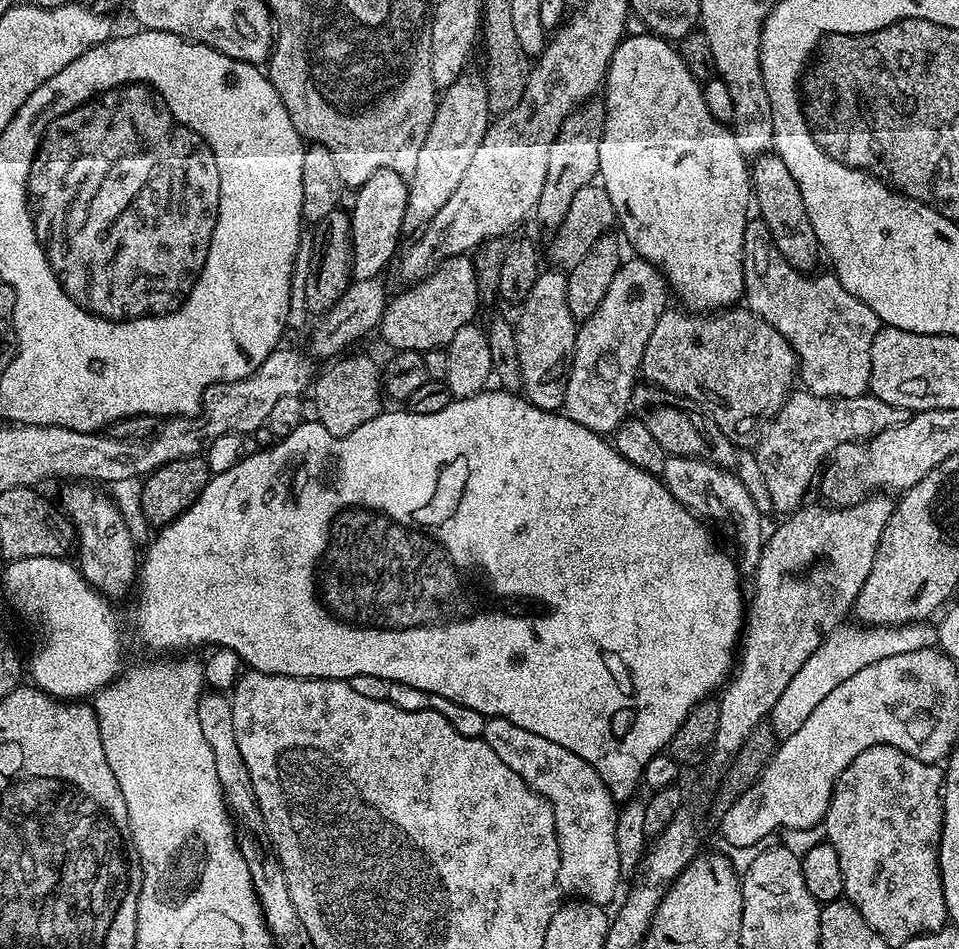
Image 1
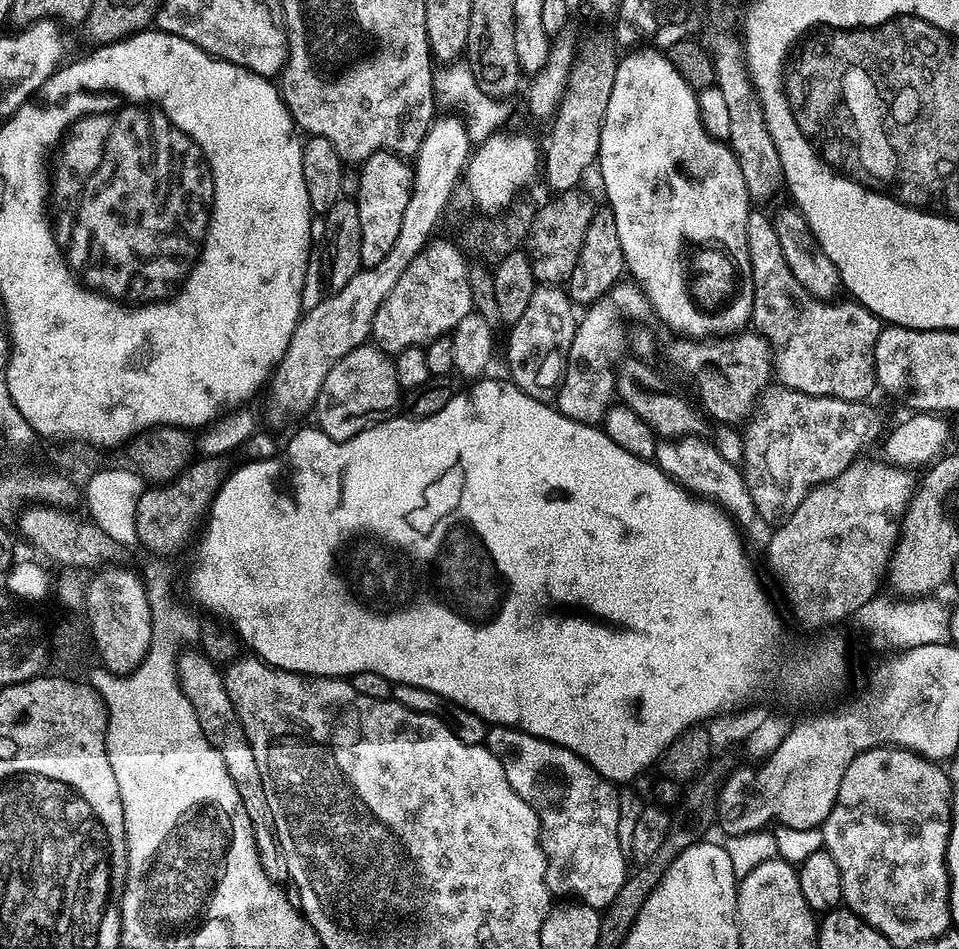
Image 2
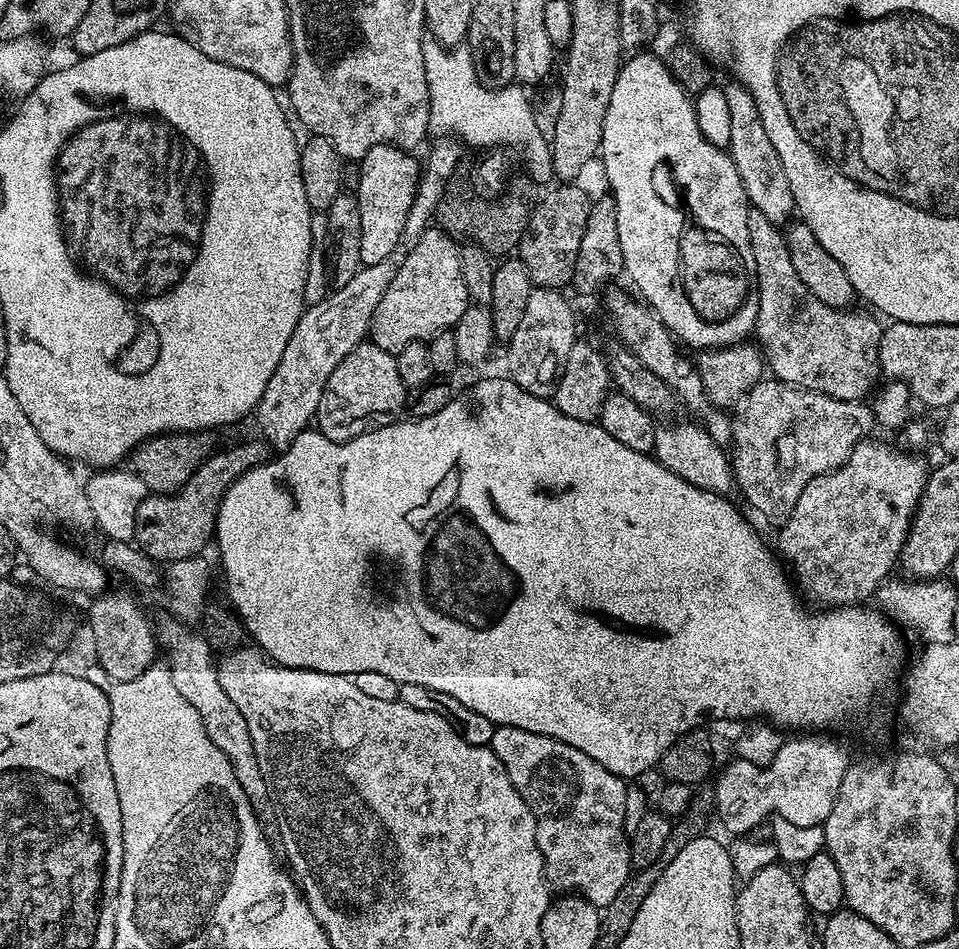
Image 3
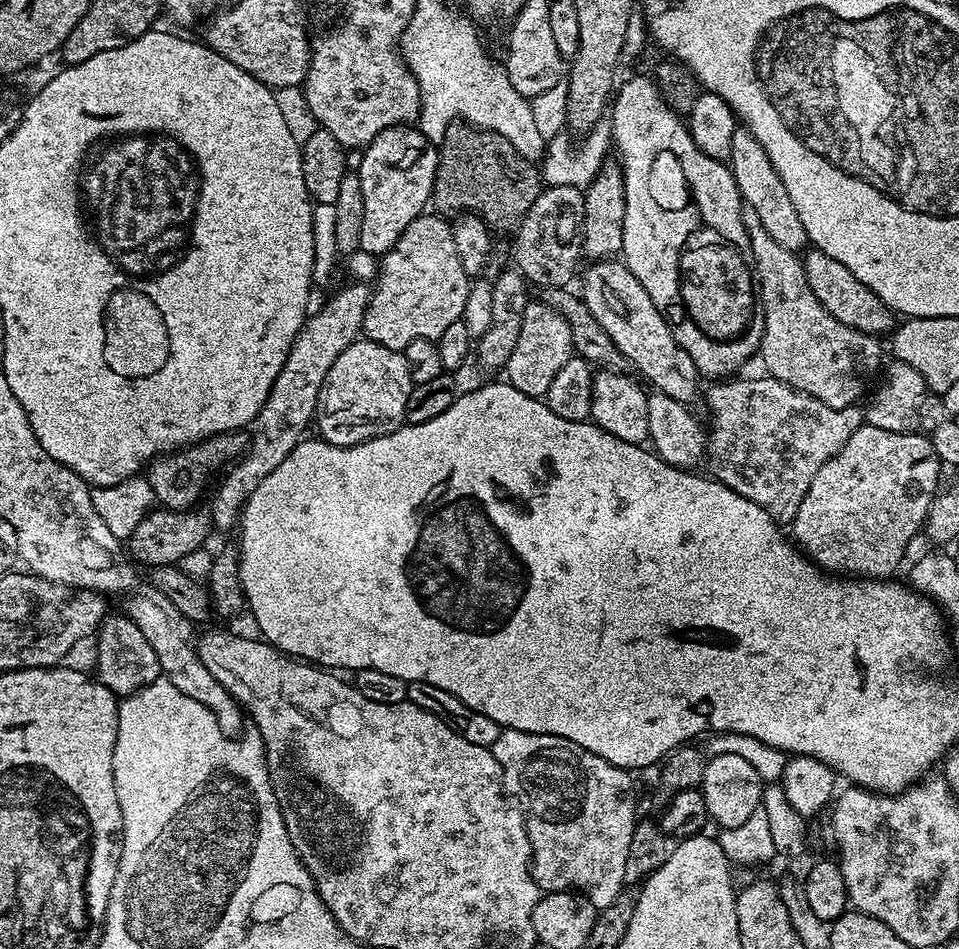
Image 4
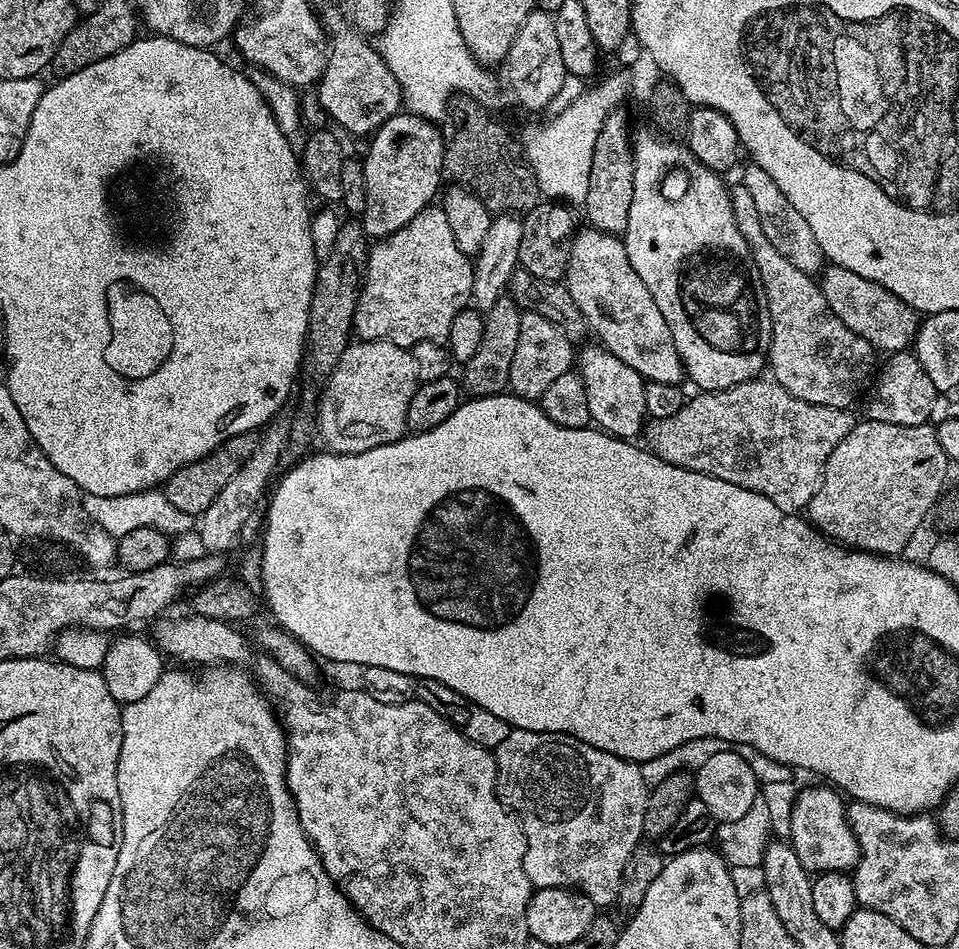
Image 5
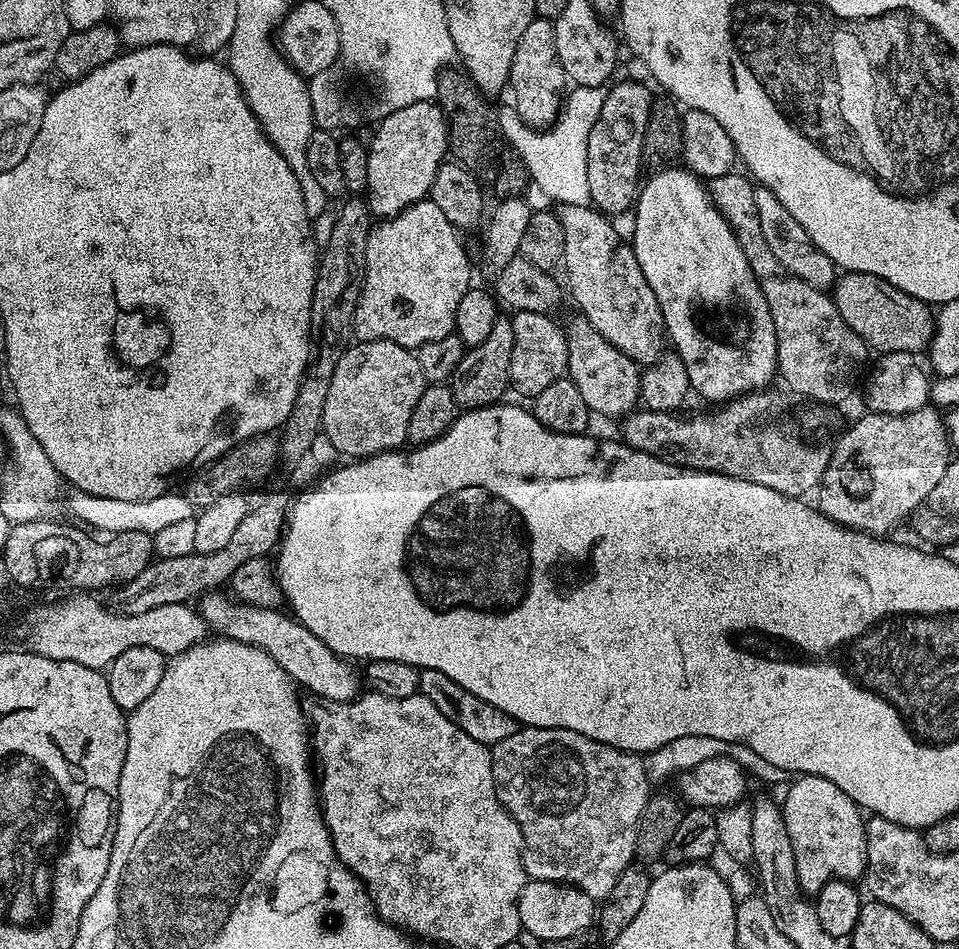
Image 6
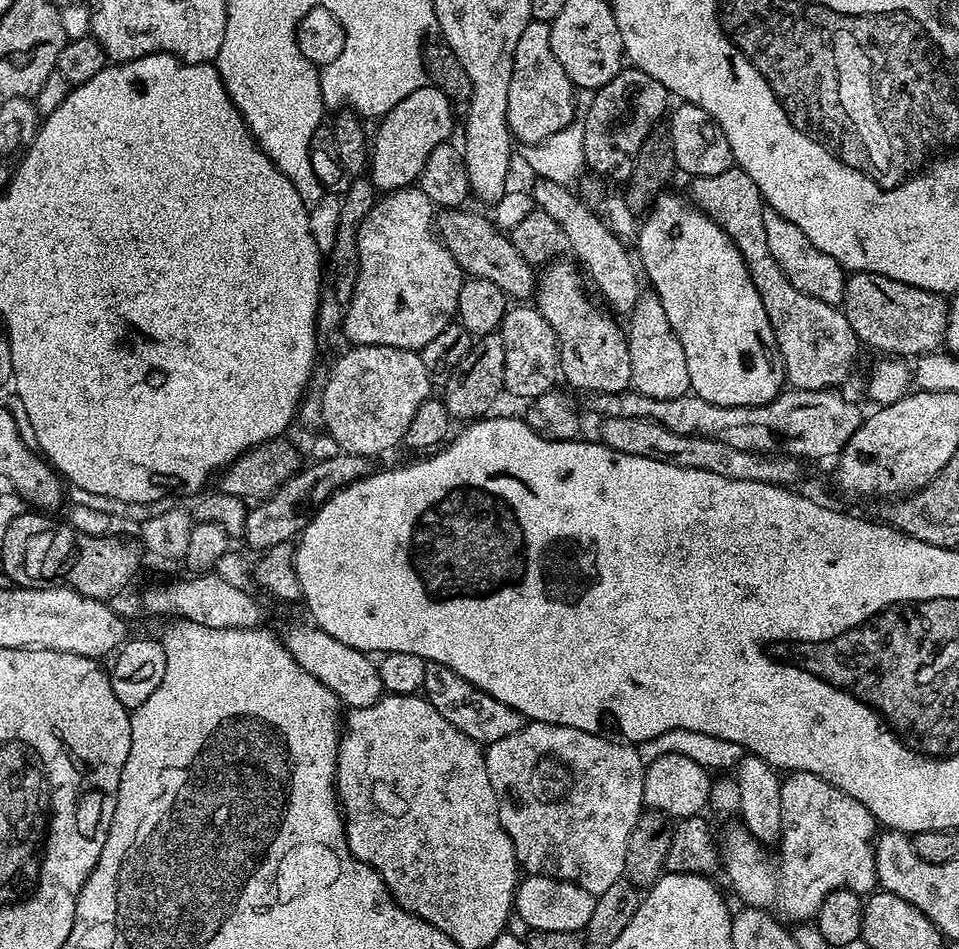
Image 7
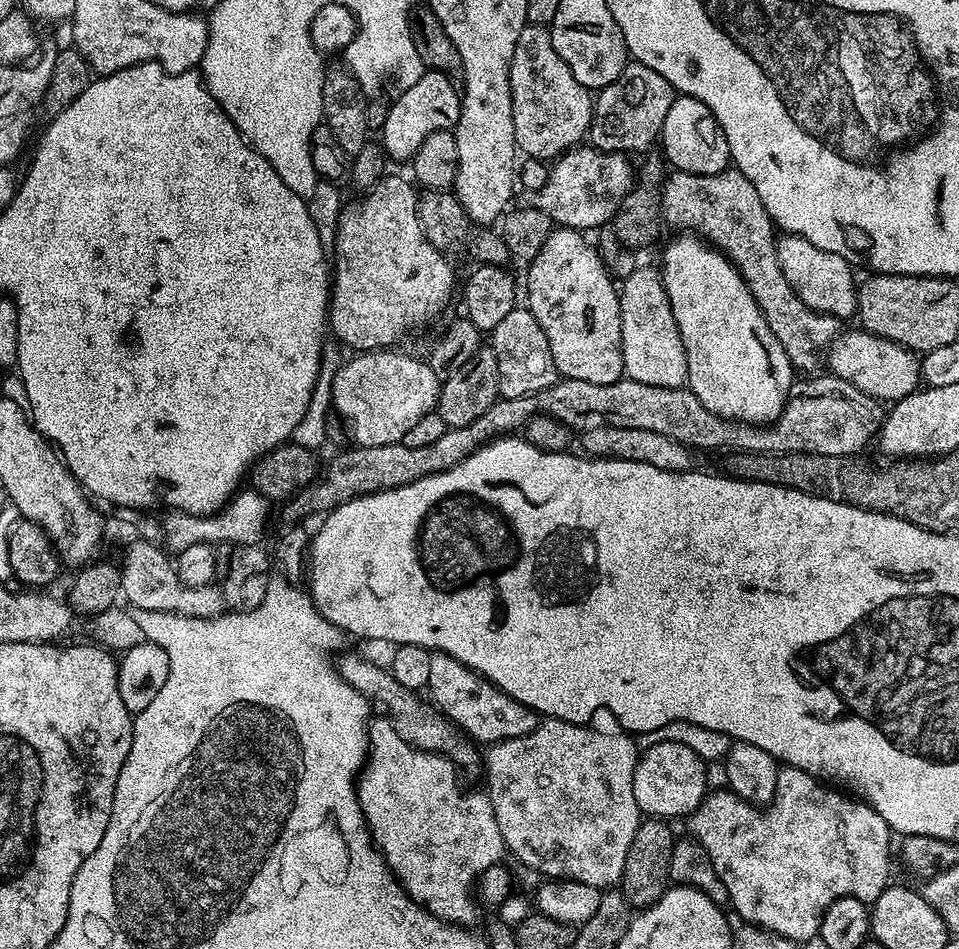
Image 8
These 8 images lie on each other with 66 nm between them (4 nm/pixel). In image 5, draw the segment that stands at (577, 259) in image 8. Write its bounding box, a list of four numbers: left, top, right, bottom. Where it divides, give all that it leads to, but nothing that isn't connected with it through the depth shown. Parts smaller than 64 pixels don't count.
[578,343,646,441]

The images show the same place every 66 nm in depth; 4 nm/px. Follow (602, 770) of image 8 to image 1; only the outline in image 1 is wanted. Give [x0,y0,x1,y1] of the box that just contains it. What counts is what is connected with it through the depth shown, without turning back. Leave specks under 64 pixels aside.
[483,716,620,906]

